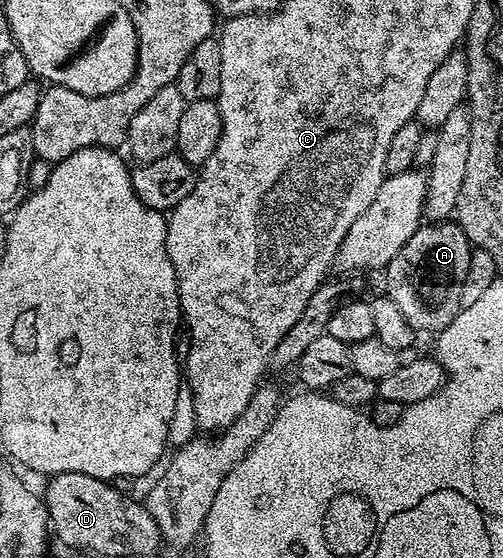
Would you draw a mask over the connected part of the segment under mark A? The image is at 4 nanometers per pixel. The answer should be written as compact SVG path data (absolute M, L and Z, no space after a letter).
M457 221L430 222L419 226L412 240L408 240L408 244L404 244L404 248L400 248L400 252L396 252L396 256L392 256L385 266L385 297L390 298L400 312L404 312L414 331L437 332L452 324L463 307L460 292L464 292L471 249L468 236L464 236Z

